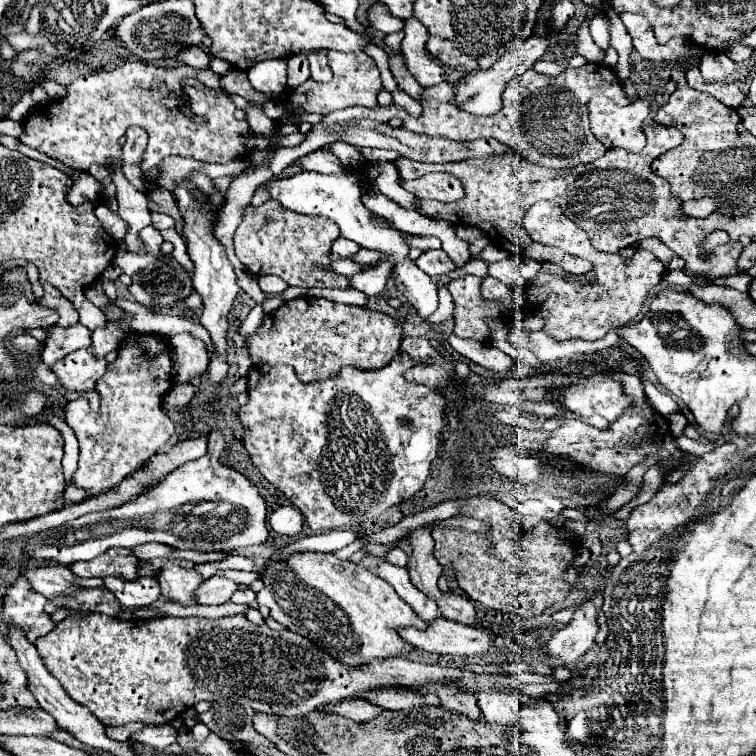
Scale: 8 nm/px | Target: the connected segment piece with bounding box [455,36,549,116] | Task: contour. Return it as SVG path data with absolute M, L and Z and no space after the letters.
M529 38L527 42L523 42L521 46L509 50L505 56L499 58L497 64L493 64L489 70L479 70L479 72L473 72L469 74L467 78L461 78L459 80L459 86L457 86L457 98L455 102L471 112L471 114L477 114L477 116L489 116L489 114L495 114L497 110L501 110L501 92L505 88L505 84L515 78L517 74L523 74L525 70L529 70L545 52L545 48L549 46L549 40L541 40L541 38Z

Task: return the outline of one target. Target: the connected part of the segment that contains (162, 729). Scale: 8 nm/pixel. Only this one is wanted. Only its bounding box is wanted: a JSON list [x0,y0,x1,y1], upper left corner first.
[131,724,179,750]

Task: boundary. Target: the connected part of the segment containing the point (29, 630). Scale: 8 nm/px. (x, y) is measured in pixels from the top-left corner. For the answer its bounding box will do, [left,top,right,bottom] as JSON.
[3,578,55,642]

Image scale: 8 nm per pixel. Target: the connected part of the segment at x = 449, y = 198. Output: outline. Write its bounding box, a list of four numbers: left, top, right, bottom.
[399,172,465,202]

